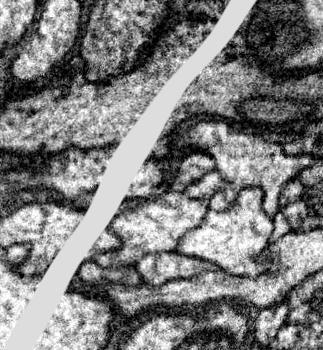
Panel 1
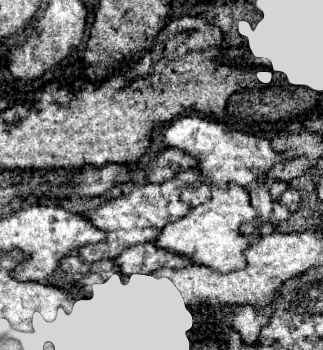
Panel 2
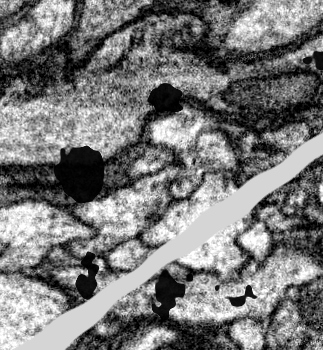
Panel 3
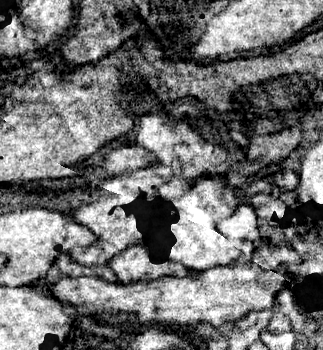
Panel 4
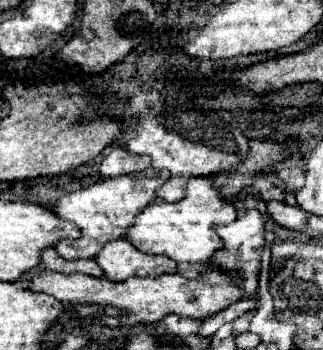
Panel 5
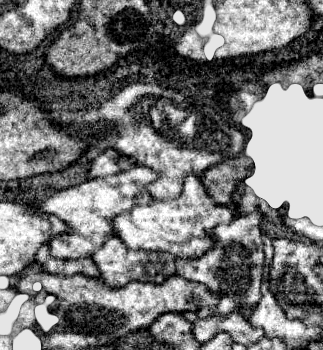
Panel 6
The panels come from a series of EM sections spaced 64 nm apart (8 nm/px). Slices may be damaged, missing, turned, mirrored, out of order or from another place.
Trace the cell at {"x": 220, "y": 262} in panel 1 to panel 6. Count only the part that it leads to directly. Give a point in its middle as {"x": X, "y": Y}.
{"x": 182, "y": 226}

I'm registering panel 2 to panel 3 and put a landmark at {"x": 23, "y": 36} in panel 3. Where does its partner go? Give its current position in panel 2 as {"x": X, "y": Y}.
{"x": 28, "y": 43}

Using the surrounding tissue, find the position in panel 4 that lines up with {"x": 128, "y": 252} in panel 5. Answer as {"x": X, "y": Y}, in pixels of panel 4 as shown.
{"x": 136, "y": 256}

